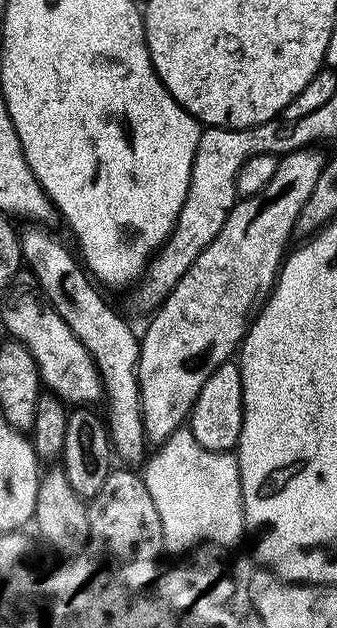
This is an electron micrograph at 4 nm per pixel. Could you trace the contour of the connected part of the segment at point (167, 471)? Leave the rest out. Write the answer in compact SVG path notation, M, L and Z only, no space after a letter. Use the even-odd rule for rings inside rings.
M182 426L171 434L162 444L156 445L153 457L150 455L144 461L145 472L143 479L147 490L151 494L151 502L155 502L155 510L159 510L161 523L161 543L166 553L174 552L181 556L184 552L192 553L198 546L220 546L230 550L244 536L247 536L245 527L245 511L243 510L243 490L239 478L239 466L236 455L232 451L216 452L204 449L196 441L188 427Z

